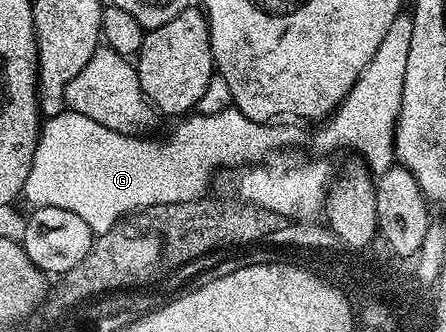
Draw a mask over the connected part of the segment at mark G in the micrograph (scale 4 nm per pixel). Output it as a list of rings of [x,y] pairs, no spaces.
[[[226,106],[220,112],[203,112],[200,116],[188,115],[180,119],[171,136],[164,140],[142,140],[142,135],[126,136],[123,132],[109,130],[85,114],[64,110],[50,117],[42,125],[37,150],[33,154],[33,166],[25,182],[22,195],[27,196],[31,206],[44,208],[57,206],[61,210],[73,210],[91,228],[92,233],[108,231],[120,217],[138,212],[139,209],[155,207],[158,204],[189,202],[200,199],[218,168],[242,169],[244,166],[260,164],[268,159],[270,152],[299,144],[303,140],[304,125],[299,122],[253,122],[245,118],[241,110]]]

